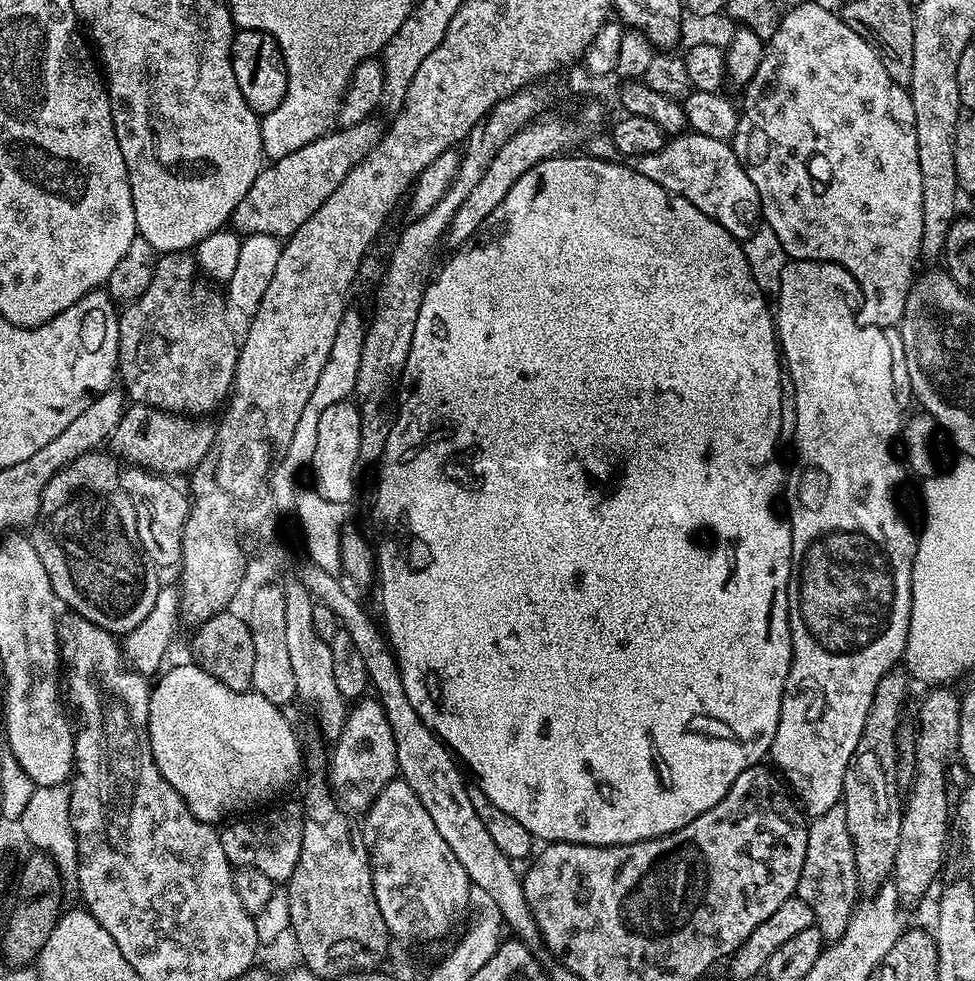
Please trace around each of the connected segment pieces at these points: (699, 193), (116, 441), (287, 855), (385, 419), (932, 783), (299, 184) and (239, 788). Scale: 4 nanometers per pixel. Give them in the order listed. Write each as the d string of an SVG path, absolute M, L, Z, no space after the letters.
M688 130L673 135L664 148L654 154L629 157L628 164L636 173L650 178L650 182L658 182L658 186L677 192L686 202L698 206L702 214L721 224L735 240L749 240L761 227L758 190L754 190L754 182L750 182L729 141Z
M131 403L110 437L112 449L122 460L147 468L157 475L179 476L191 473L209 453L216 437L216 427L204 418L170 413L148 404Z
M299 803L284 804L281 808L267 808L236 818L241 820L233 819L225 823L219 829L222 850L226 850L226 858L236 868L262 870L262 874L266 874L266 878L274 882L287 882L294 874L294 866L298 864L304 825L302 808Z
M537 82L521 88L484 115L484 119L478 122L478 126L474 126L463 145L458 174L450 190L446 190L442 199L427 214L422 214L422 218L408 220L392 248L388 270L376 292L376 314L374 320L367 323L364 333L356 375L354 400L360 409L362 422L361 457L379 458L384 452L394 419L394 389L407 369L410 342L416 340L418 310L424 306L424 291L428 289L434 272L432 259L436 256L436 247L445 239L450 222L454 222L454 214L458 214L458 206L466 202L470 190L474 190L474 185L482 179L482 174L486 174L490 162L494 162L494 154L502 150L502 146L506 146L506 142L510 142L518 130L525 128L545 111L543 108L548 104L548 92L544 86Z
M936 686L927 692L920 706L920 725L916 728L916 777L912 780L912 790L906 794L902 834L892 867L900 903L904 906L918 903L931 890L944 864L944 847L948 844L948 763L958 752L959 695L946 686Z
M369 118L356 125L337 127L320 136L314 143L302 146L302 150L294 150L294 154L286 154L286 158L271 161L260 169L258 178L254 178L254 186L246 190L246 198L238 202L238 206L232 212L231 227L244 236L254 234L270 234L277 238L293 236L312 217L314 210L318 210L318 206L322 206L322 202L326 202L326 198L330 198L330 194L334 194L334 190L342 186L346 174L350 174L350 170L354 170L354 166L358 166L358 162L362 162L362 158L366 158L370 150L374 150L381 135L382 124L380 128L376 118Z
M195 662L187 663L170 669L168 673L165 671L159 677L161 680L151 685L148 710L150 750L162 778L174 786L174 790L186 802L190 814L216 826L241 810L263 805L268 802L263 800L290 787L300 772L300 764L302 768L302 752L300 756L296 732L291 722L280 713L283 712L281 705L262 698L262 694L255 690L230 690L230 686L222 686L218 678L206 674L206 670L199 668Z

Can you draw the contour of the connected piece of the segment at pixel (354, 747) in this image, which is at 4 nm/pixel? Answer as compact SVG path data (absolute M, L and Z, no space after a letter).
M361 698L349 707L342 734L330 752L330 771L326 779L331 787L336 805L350 817L360 818L376 800L377 794L391 780L397 779L396 747L390 722L376 698Z

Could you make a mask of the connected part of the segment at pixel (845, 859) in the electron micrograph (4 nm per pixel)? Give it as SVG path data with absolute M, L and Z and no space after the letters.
M843 803L835 804L826 814L815 817L808 825L806 838L806 862L802 862L802 874L798 878L796 896L814 910L815 927L819 928L825 941L835 942L846 934L852 912L858 903L860 879L854 862L854 842L850 826L846 824Z

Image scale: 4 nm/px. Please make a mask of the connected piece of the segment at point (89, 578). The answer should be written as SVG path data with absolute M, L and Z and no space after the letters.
M104 450L84 452L72 463L58 470L50 482L46 482L46 490L40 496L40 512L35 523L40 524L40 540L48 547L48 552L39 553L42 566L46 566L46 574L50 576L50 586L54 590L57 601L64 604L65 609L75 615L94 622L102 630L113 634L127 634L134 631L154 610L154 602L162 587L157 569L153 567L144 549L140 547L136 515L132 499L122 490L120 485L121 465L115 455L107 456Z

